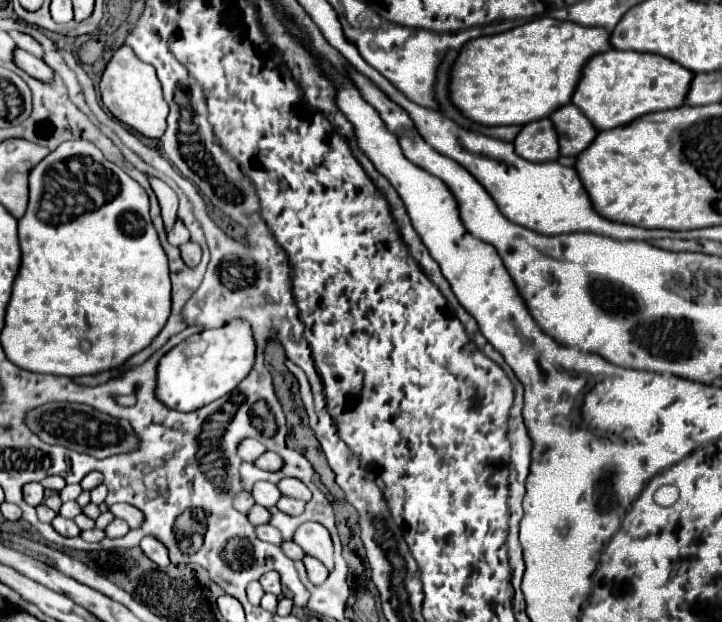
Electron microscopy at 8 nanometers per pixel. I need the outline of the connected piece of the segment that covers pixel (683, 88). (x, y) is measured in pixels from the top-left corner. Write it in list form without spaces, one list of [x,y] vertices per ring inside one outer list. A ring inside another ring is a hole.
[[[609,49],[593,55],[585,63],[571,103],[577,105],[585,117],[589,117],[597,131],[615,129],[651,111],[681,107],[691,79],[691,71],[683,69],[675,61],[663,59],[661,55]]]

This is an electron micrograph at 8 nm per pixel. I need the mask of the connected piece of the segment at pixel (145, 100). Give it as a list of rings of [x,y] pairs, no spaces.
[[[123,45],[119,47],[111,61],[107,63],[103,75],[101,75],[101,83],[99,83],[99,93],[101,93],[101,101],[103,105],[113,113],[113,117],[117,117],[121,123],[129,125],[131,129],[139,131],[145,137],[161,137],[165,133],[165,119],[169,113],[169,107],[163,101],[161,95],[161,85],[157,81],[155,69],[143,61],[139,61],[133,53],[131,47]]]

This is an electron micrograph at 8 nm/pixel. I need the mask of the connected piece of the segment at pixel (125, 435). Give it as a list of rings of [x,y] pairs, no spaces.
[[[47,403],[27,411],[25,425],[45,443],[63,445],[67,449],[87,453],[97,459],[105,459],[117,453],[127,453],[137,447],[137,437],[127,421],[117,421],[89,405],[79,403]]]

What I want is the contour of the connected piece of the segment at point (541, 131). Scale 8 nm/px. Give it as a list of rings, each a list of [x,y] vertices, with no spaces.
[[[549,119],[527,123],[513,141],[515,153],[527,161],[555,161],[559,157],[557,133]]]

